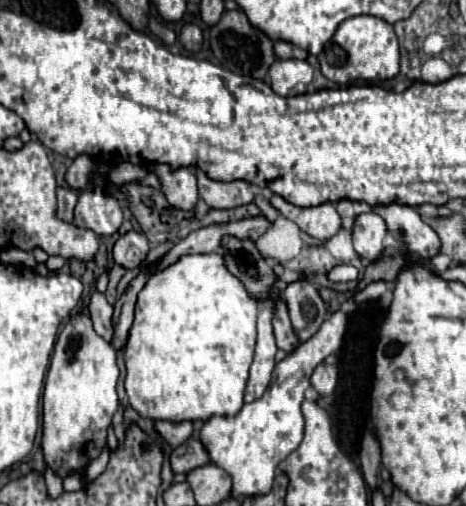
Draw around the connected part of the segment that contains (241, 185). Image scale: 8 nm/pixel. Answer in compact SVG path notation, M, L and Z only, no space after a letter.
M196 169L200 197L212 205L212 209L234 209L236 205L250 205L254 193L246 181L214 181L202 169Z

